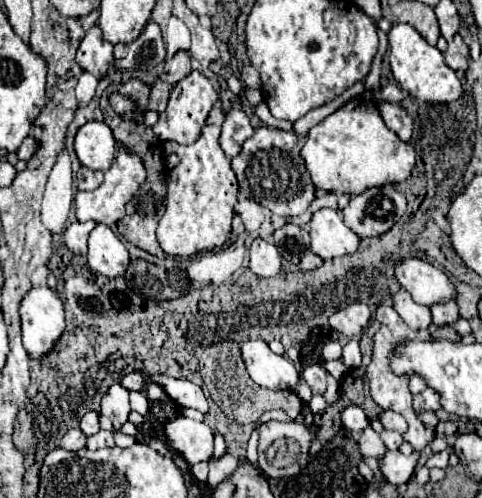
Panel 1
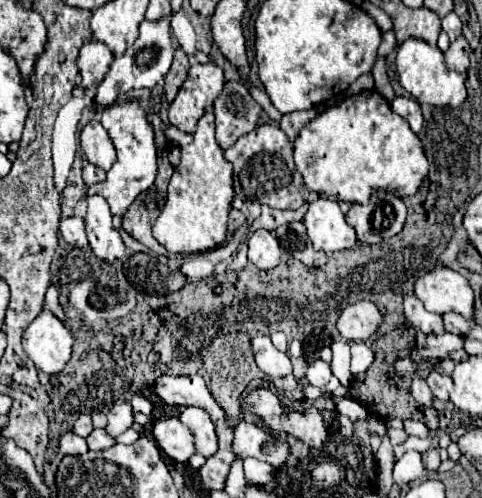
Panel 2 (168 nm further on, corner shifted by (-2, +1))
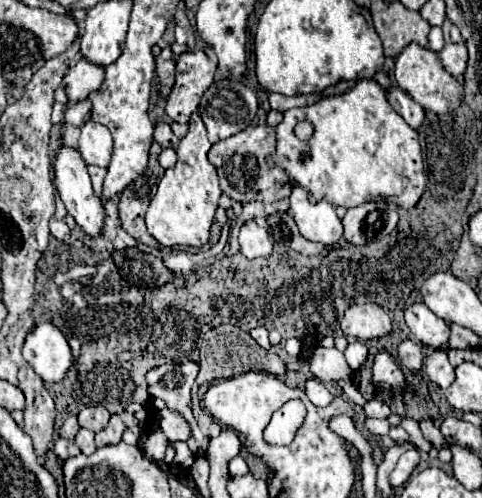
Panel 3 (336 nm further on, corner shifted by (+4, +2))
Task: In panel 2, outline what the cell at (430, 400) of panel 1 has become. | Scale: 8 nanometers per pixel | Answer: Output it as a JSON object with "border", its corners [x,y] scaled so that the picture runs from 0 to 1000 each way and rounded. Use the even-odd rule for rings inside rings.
{"border":[[[896,743],[884,759],[896,791],[921,807],[929,807],[929,791],[934,791],[934,779],[938,779],[938,759],[925,755],[925,751],[913,751],[905,743]]]}

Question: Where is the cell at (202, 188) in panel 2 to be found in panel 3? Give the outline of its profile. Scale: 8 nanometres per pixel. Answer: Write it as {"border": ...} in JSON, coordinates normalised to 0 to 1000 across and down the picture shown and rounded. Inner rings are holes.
{"border":[[[398,227],[394,263],[365,295],[369,323],[344,339],[303,428],[303,456],[336,496],[419,496],[436,480],[436,456],[461,392],[448,335],[432,323],[436,295],[419,235]]]}

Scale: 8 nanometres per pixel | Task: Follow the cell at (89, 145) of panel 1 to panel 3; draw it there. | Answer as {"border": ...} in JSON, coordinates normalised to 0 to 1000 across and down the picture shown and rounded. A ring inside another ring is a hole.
{"border":[[[183,243],[166,255],[166,279],[162,279],[162,303],[178,331],[203,331],[224,335],[228,311],[232,311],[232,271],[220,255]]]}

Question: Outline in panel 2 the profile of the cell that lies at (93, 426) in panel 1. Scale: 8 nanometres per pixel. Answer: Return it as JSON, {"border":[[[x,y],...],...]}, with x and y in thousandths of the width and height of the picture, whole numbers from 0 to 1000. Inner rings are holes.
{"border":[[[170,831],[170,835],[158,843],[149,867],[158,867],[158,871],[170,876],[170,880],[178,880],[178,876],[191,867],[191,843],[187,843],[187,831]]]}

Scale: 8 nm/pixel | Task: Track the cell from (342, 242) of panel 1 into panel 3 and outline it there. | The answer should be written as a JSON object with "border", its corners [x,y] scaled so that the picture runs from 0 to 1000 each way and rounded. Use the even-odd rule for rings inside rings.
{"border":[[[610,376],[602,392],[602,428],[631,480],[689,496],[710,476],[710,448],[680,404],[643,408],[631,376]]]}

